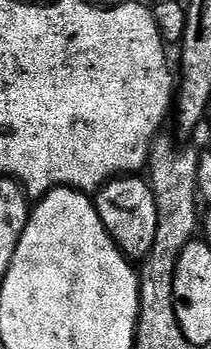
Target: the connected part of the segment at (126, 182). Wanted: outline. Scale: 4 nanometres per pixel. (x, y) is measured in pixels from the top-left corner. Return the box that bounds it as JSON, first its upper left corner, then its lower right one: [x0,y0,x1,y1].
[93,174,157,262]

